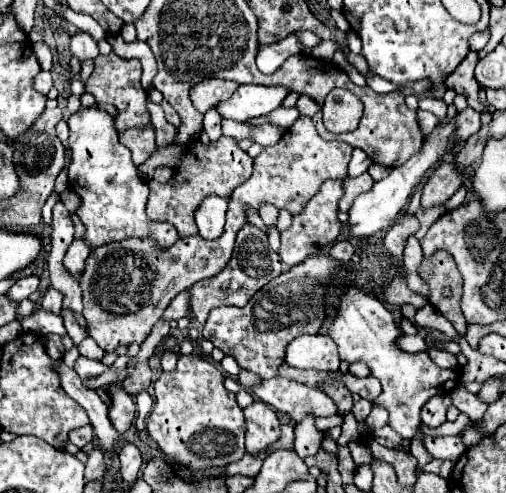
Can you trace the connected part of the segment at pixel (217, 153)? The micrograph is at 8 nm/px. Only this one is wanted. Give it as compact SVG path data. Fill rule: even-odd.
M222 136L220 140L210 142L210 144L192 140L188 150L182 156L182 162L174 168L176 170L174 176L166 184L155 180L148 182L150 196L148 196L146 214L152 220L174 224L182 238L198 234L198 228L194 222L194 212L202 204L202 200L212 194L222 196L222 198L230 196L234 192L234 188L240 186L252 174L252 166L254 166L254 160L244 150L238 148L234 138Z

